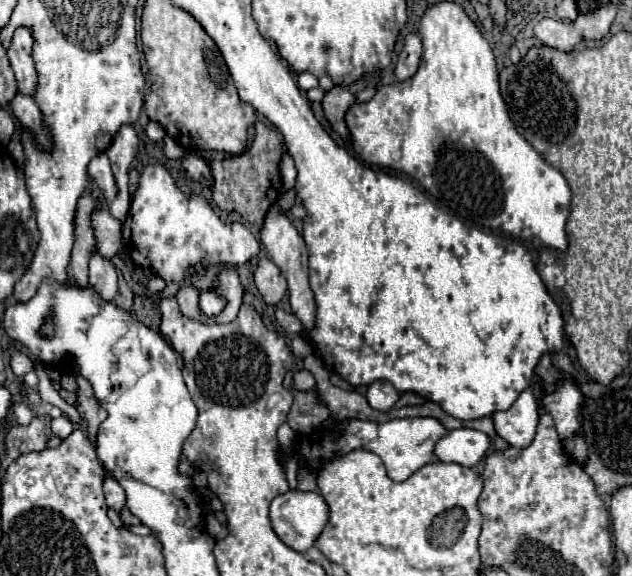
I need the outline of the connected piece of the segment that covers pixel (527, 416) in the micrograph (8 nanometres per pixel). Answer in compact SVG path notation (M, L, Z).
M528 388L506 412L496 412L492 416L496 432L514 448L528 448L534 440L538 426L536 400Z

